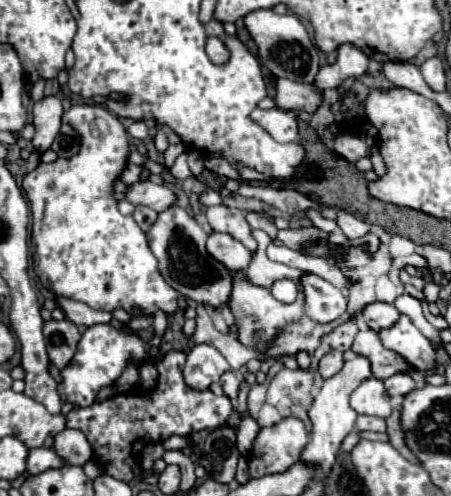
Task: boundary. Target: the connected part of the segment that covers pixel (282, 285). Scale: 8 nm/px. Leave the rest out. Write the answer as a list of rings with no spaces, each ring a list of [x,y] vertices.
[[[275,281],[275,285],[271,287],[271,295],[281,301],[281,303],[295,303],[297,299],[297,285],[293,281]]]

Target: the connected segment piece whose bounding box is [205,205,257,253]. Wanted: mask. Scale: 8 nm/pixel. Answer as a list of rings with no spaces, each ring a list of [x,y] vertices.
[[[217,205],[217,207],[209,207],[205,211],[205,215],[207,215],[207,221],[213,227],[213,231],[229,233],[235,239],[239,239],[251,253],[257,251],[257,241],[253,239],[245,213],[241,209],[229,209],[229,207]]]

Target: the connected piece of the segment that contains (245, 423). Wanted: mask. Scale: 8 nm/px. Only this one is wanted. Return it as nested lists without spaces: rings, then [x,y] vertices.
[[[245,411],[243,419],[241,419],[239,427],[237,427],[237,449],[239,449],[241,455],[249,453],[249,449],[253,445],[253,439],[257,437],[257,433],[259,433],[257,421],[249,415],[249,411]]]

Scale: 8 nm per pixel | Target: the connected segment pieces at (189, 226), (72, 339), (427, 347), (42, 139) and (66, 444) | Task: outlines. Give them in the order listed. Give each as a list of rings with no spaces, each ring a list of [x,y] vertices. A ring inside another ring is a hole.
[[[171,205],[165,211],[161,211],[157,221],[147,231],[147,239],[149,239],[149,247],[153,255],[159,261],[159,271],[163,279],[181,297],[187,297],[201,305],[209,305],[213,309],[221,309],[223,305],[229,305],[231,289],[233,289],[233,275],[223,263],[215,261],[207,253],[205,249],[207,233],[185,209]]]
[[[51,319],[43,325],[43,337],[47,341],[47,353],[51,363],[57,369],[65,369],[73,361],[81,339],[77,325],[71,323],[69,319],[63,321]]]
[[[401,315],[395,325],[381,329],[379,337],[387,349],[399,353],[417,371],[425,373],[435,367],[435,351],[431,341],[411,323],[407,315]]]
[[[43,97],[33,107],[33,125],[35,125],[35,137],[33,137],[33,151],[45,153],[53,139],[59,133],[61,117],[63,117],[63,105],[57,97]]]
[[[63,429],[57,433],[53,447],[65,457],[65,461],[69,461],[69,465],[85,465],[93,457],[89,441],[77,429]]]

